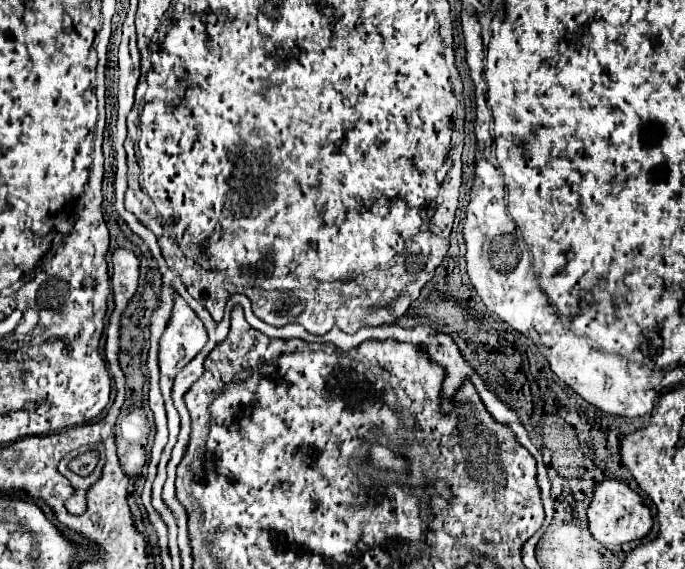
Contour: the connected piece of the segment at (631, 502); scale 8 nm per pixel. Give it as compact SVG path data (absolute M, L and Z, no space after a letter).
M604 480L594 490L594 500L588 508L588 522L590 522L590 532L598 542L624 544L648 536L648 532L652 530L652 512L646 506L646 502L626 484L618 480Z

